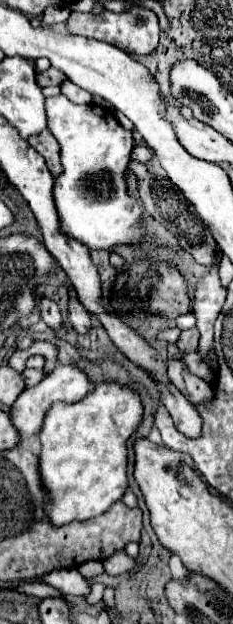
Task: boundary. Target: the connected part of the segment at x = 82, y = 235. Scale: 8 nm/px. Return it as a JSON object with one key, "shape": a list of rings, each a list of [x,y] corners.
{"shape":[[[65,95],[45,99],[49,129],[61,145],[63,173],[55,177],[53,201],[57,207],[61,233],[75,237],[91,251],[113,251],[119,245],[137,247],[141,251],[165,249],[165,245],[149,237],[143,229],[143,209],[129,195],[125,173],[131,161],[133,135],[113,117],[113,111],[95,103],[77,105]]]}

